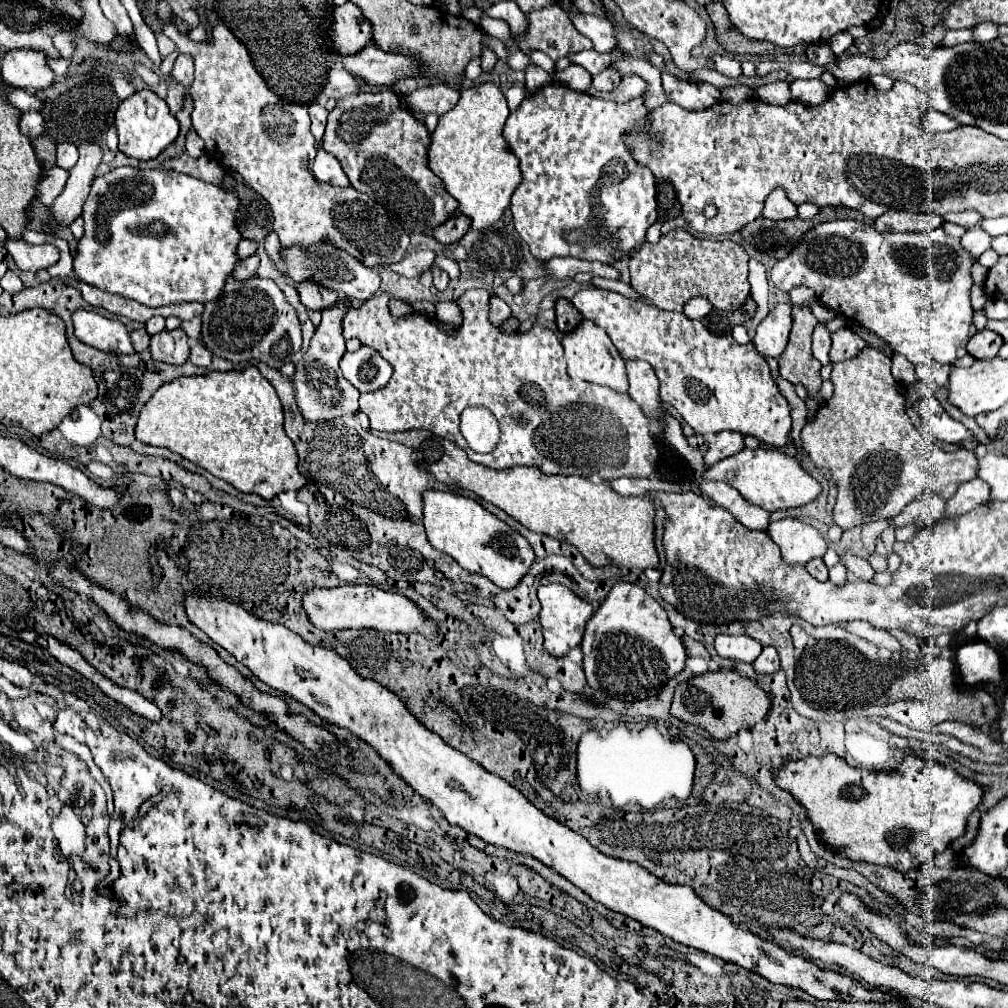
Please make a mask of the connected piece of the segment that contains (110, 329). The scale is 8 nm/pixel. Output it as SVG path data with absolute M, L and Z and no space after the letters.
M75 310L71 314L75 336L101 352L133 352L133 344L125 324L119 320L109 320L89 310Z

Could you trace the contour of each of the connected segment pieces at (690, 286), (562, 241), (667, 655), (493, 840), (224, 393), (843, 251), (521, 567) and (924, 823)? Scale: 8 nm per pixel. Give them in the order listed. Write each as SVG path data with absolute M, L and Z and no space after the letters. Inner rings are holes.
M671 230L669 234L661 236L661 240L657 244L643 244L637 252L631 254L631 260L629 260L631 286L661 310L673 310L673 312L683 310L683 304L697 296L707 298L719 310L737 310L749 298L747 260L749 260L747 252L735 242L693 238L685 230Z
M547 84L525 98L517 112L511 112L503 138L519 158L523 180L511 196L513 226L527 242L537 260L551 260L555 254L583 254L585 260L613 264L643 244L645 232L657 220L655 176L649 168L639 166L623 144L625 130L647 130L649 110L641 98L627 104L593 98L575 92L569 86Z
M615 582L589 618L581 640L583 670L593 690L635 702L661 692L669 678L685 668L685 648L667 620L667 612L639 586Z
M185 592L185 614L215 644L223 646L241 664L245 664L259 680L303 702L329 724L347 728L369 742L387 762L393 764L395 772L417 794L433 802L443 812L449 824L461 826L465 832L475 834L489 844L533 856L571 880L595 902L601 902L675 942L755 972L773 984L799 988L817 1000L875 1004L901 1000L891 992L883 994L879 990L867 990L851 976L819 968L803 956L791 954L751 930L743 930L721 910L701 900L691 886L669 884L635 862L601 854L583 836L535 808L503 778L487 772L475 760L443 742L439 734L425 728L407 710L395 692L375 680L361 678L353 666L331 648L313 646L283 624L263 620L245 608L213 608L213 598L193 598L191 592Z
M255 366L241 372L209 372L205 376L183 376L175 382L163 384L151 400L143 406L135 438L151 446L163 446L179 456L195 462L213 476L229 482L239 492L259 494L263 500L271 500L279 492L299 490L305 486L305 478L297 470L297 452L293 442L283 430L283 408L273 386L259 374Z
M831 220L805 232L793 252L773 266L769 278L783 292L789 292L797 286L811 288L821 304L835 310L837 314L857 320L861 326L885 340L893 352L907 356L915 366L923 362L951 364L961 342L969 338L973 318L969 300L973 280L969 268L973 262L975 260L969 256L969 252L965 252L965 248L959 244L959 238L947 236L941 228L929 232L881 234L865 222Z
M427 490L423 494L423 502L423 524L431 546L453 556L467 572L481 574L503 590L515 588L525 572L529 572L535 560L535 552L529 542L517 530L487 512L479 502L467 496L437 490Z
M835 754L807 756L801 760L787 758L787 762L773 768L773 776L775 784L789 792L807 810L807 818L817 828L817 834L827 848L833 848L833 852L849 860L881 864L899 872L907 872L911 868L909 854L915 860L913 864L919 866L933 860L935 854L943 852L951 840L963 836L967 816L983 798L979 784L961 778L951 768L925 762L917 756L905 756L903 764L893 772L867 772L861 768L851 768Z

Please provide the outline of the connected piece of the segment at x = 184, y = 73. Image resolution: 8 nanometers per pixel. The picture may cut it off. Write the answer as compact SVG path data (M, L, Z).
M179 54L177 62L175 62L175 68L173 68L173 72L171 72L171 78L173 78L177 84L189 88L191 82L193 82L193 58L187 56L187 54Z

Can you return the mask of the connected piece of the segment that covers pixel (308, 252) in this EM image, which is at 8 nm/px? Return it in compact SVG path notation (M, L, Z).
M313 244L313 248L297 248L297 246L281 248L279 254L287 268L287 276L295 284L313 280L323 288L335 290L347 298L357 298L357 300L369 300L379 290L379 274L373 268L363 266L357 258L349 256L345 250L333 248L333 244Z

